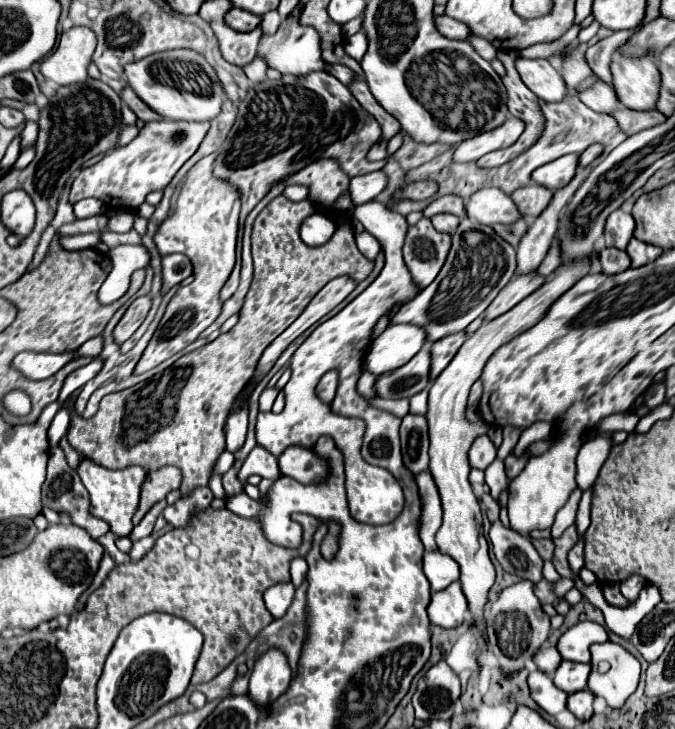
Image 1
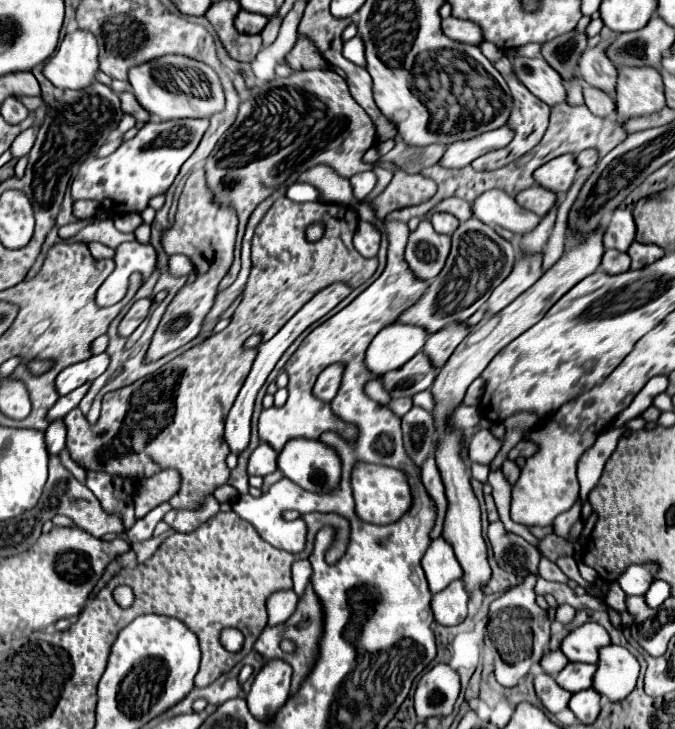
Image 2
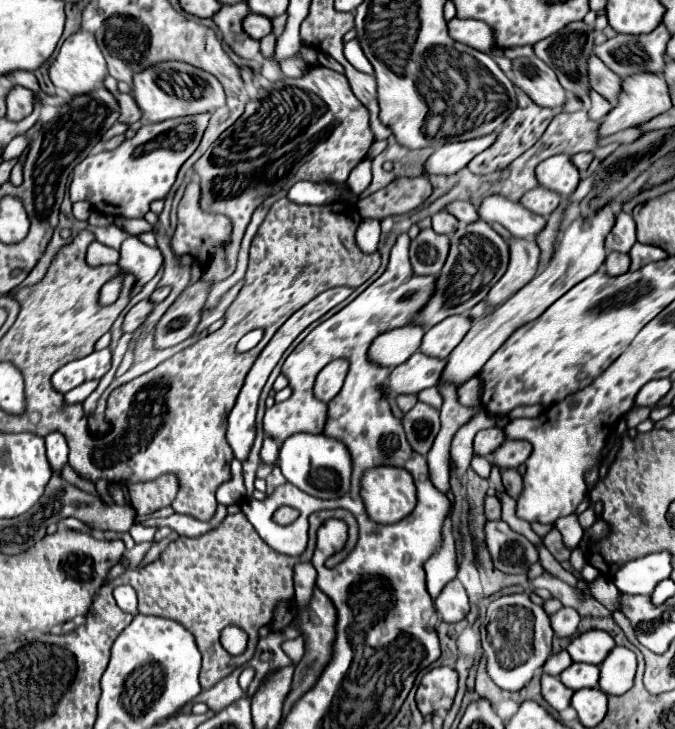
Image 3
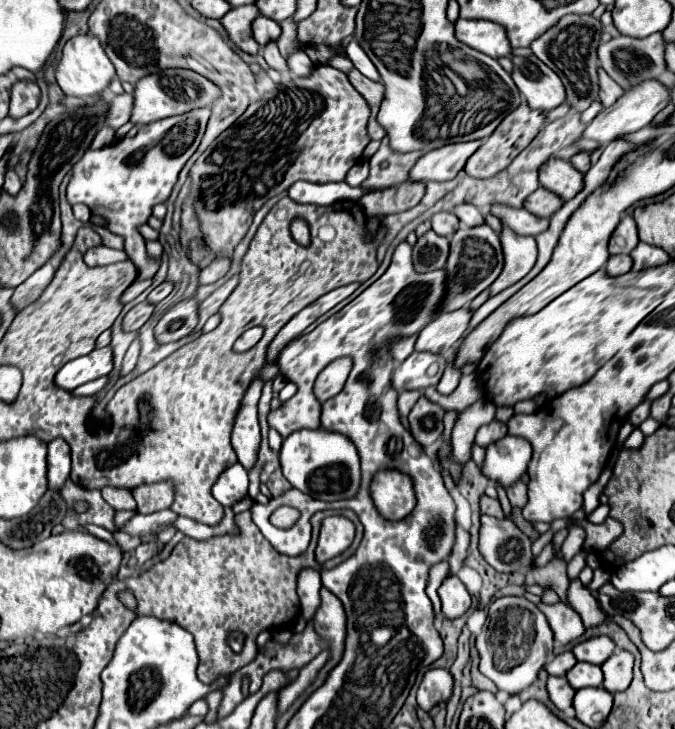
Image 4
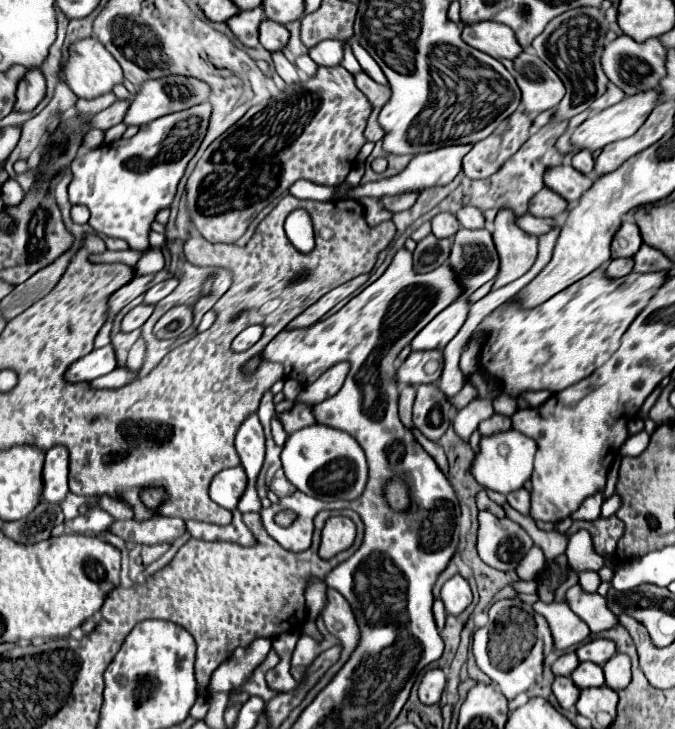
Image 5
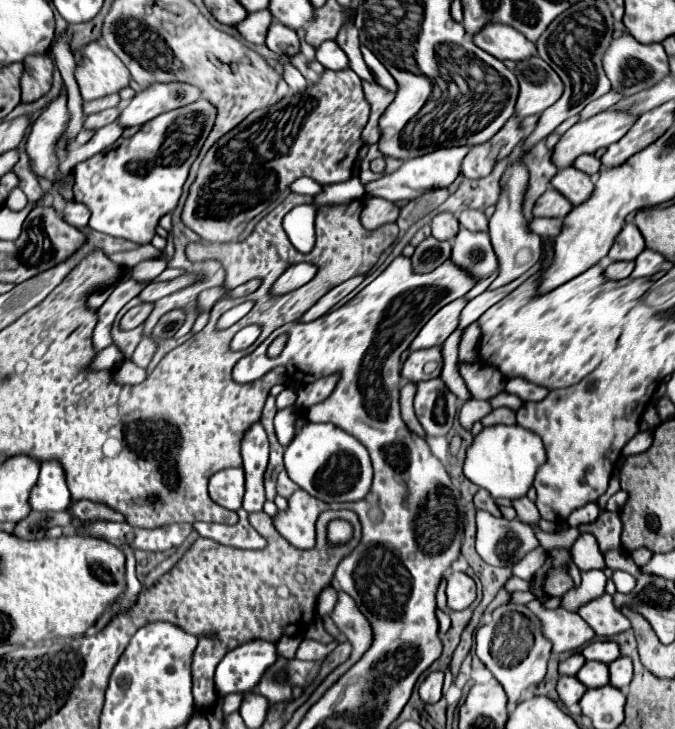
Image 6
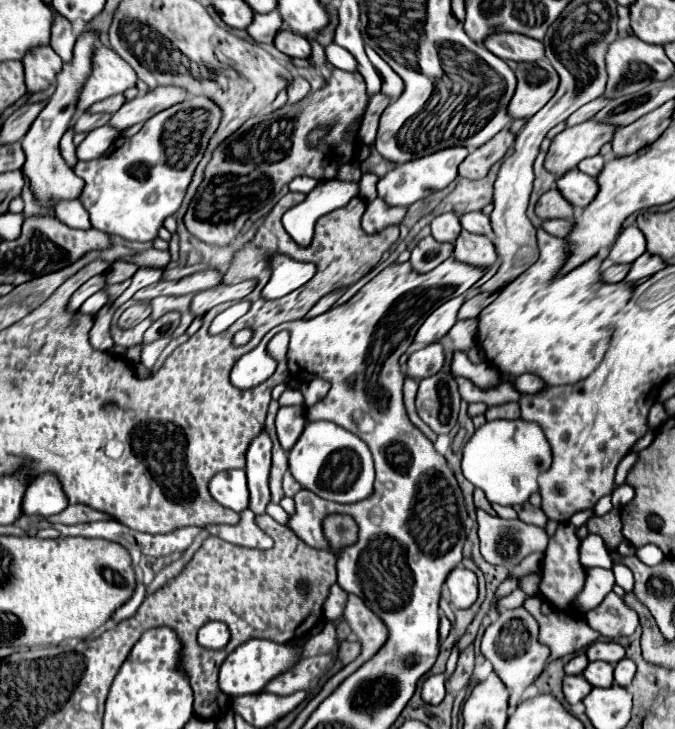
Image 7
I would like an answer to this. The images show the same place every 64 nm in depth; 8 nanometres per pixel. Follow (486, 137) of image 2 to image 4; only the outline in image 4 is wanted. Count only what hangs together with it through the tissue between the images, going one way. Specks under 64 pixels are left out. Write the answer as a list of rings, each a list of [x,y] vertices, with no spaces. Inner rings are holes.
[[[474,140],[474,142],[446,144],[442,148],[430,150],[412,168],[410,180],[414,182],[452,180],[464,168],[468,156],[472,156],[472,152],[476,152],[480,146],[482,146],[482,140]]]

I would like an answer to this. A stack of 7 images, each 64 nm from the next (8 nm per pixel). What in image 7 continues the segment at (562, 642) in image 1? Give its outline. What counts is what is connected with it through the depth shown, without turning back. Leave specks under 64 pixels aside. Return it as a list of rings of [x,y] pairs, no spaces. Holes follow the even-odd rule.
[[[594,642],[594,644],[590,644],[588,648],[586,648],[586,656],[588,656],[588,660],[604,660],[604,662],[608,662],[608,664],[616,664],[616,662],[620,662],[624,656],[626,656],[626,652],[624,652],[624,648],[620,646],[620,644],[616,644],[616,642]]]

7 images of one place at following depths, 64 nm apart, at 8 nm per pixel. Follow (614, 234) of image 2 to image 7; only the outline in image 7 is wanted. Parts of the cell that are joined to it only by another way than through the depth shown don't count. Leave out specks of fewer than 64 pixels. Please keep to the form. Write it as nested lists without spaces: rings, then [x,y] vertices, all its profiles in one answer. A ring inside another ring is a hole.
[[[628,226],[620,232],[608,258],[614,264],[624,264],[624,262],[632,264],[638,256],[642,256],[644,250],[646,250],[646,238],[642,236],[642,232],[638,230],[638,226]]]

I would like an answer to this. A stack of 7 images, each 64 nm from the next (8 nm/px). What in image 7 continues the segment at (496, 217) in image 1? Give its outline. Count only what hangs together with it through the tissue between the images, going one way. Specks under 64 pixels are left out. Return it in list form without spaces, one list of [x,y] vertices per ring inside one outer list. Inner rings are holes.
[[[544,220],[542,222],[542,226],[540,226],[542,230],[546,230],[548,234],[552,234],[552,236],[558,236],[558,238],[564,238],[566,236],[566,232],[570,232],[570,222],[568,220]]]

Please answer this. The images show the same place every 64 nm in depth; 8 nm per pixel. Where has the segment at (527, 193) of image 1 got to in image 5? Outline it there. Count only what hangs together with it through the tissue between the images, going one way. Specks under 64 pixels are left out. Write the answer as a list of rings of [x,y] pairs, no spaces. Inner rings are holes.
[[[542,188],[528,204],[528,212],[532,216],[540,216],[540,218],[558,218],[564,214],[568,202],[558,196],[556,192],[552,192],[550,188]]]

